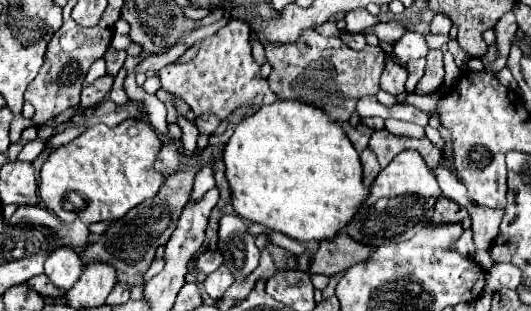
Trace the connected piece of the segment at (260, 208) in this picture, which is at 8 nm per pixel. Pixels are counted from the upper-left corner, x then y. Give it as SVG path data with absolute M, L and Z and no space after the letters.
M277 100L269 106L261 106L255 114L245 116L225 144L223 162L235 212L249 222L283 232L297 242L335 240L339 230L349 224L353 214L357 214L361 204L369 198L369 188L363 184L359 154L345 130L337 122L331 122L319 108L293 100Z

